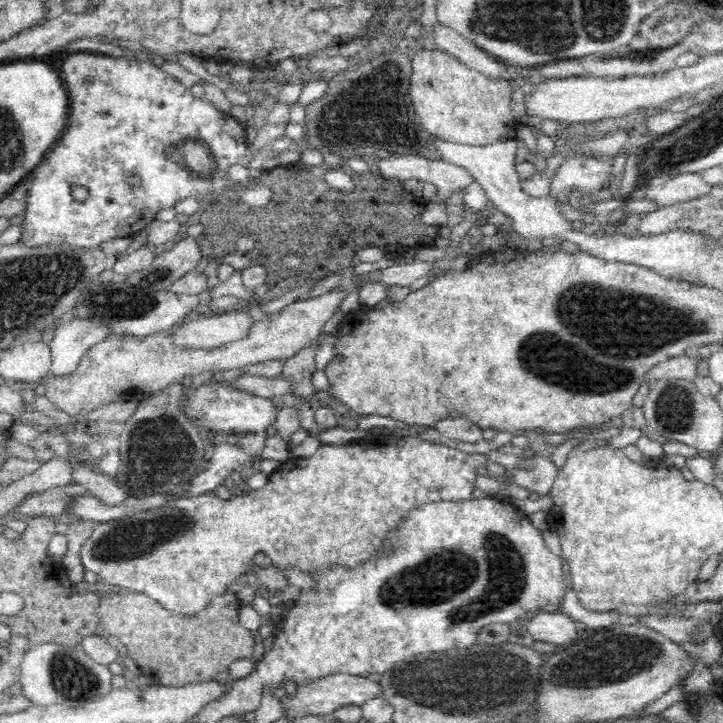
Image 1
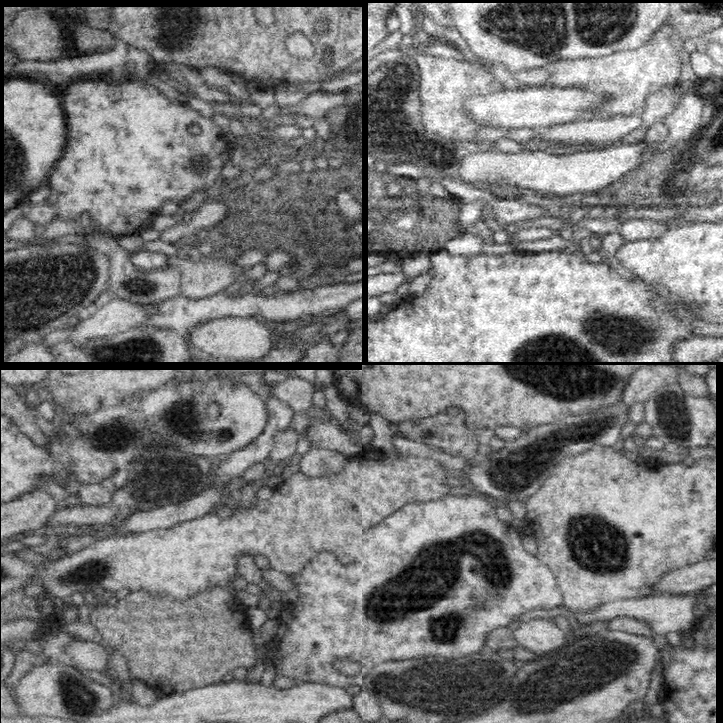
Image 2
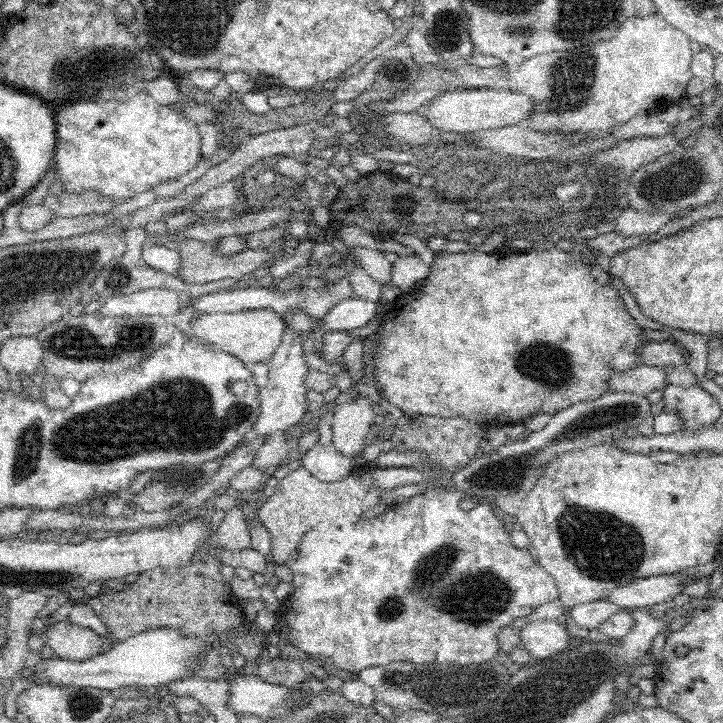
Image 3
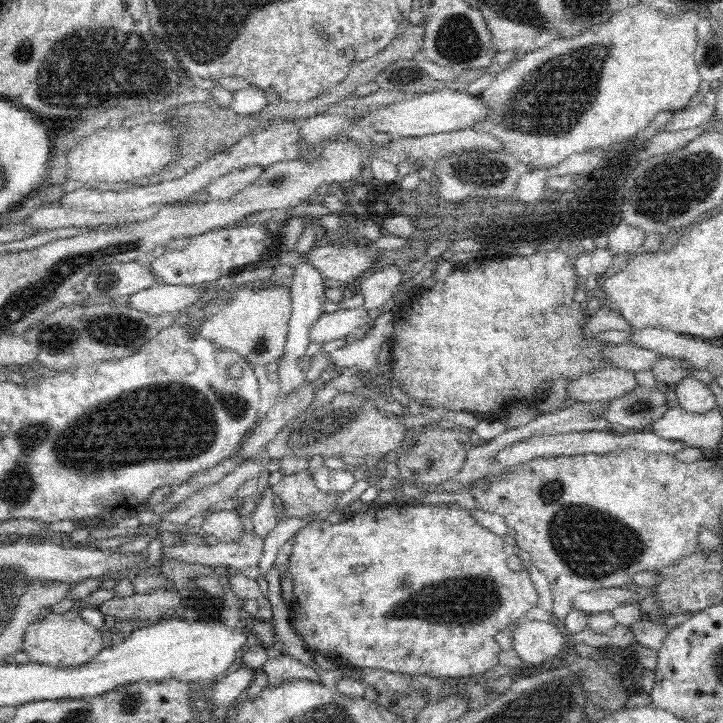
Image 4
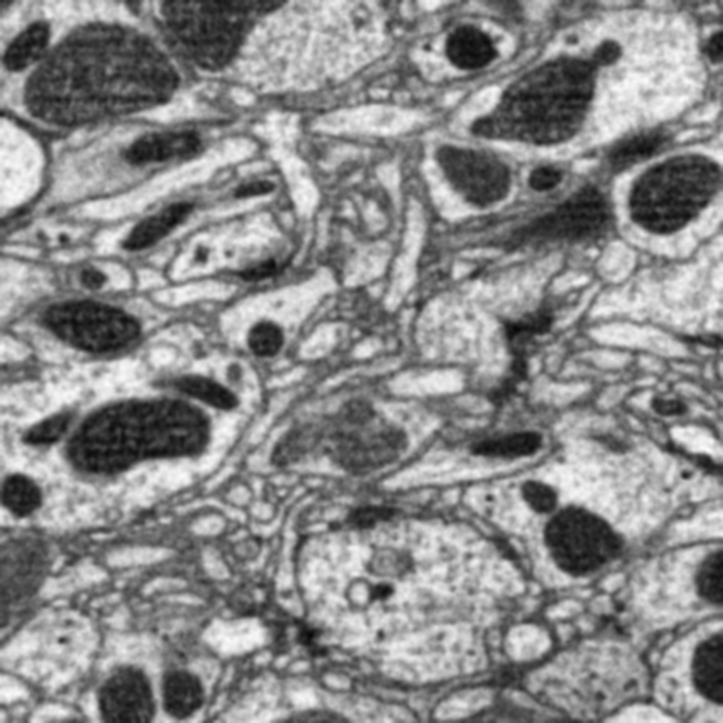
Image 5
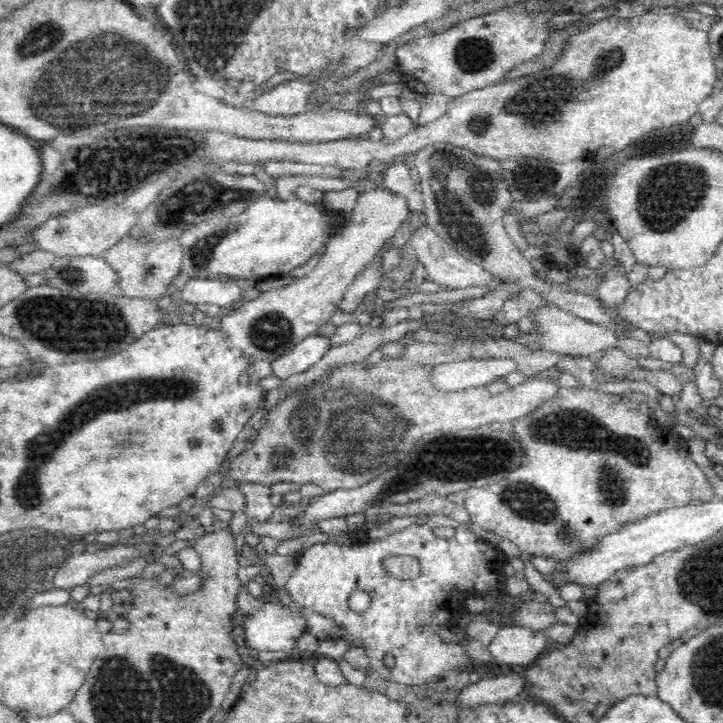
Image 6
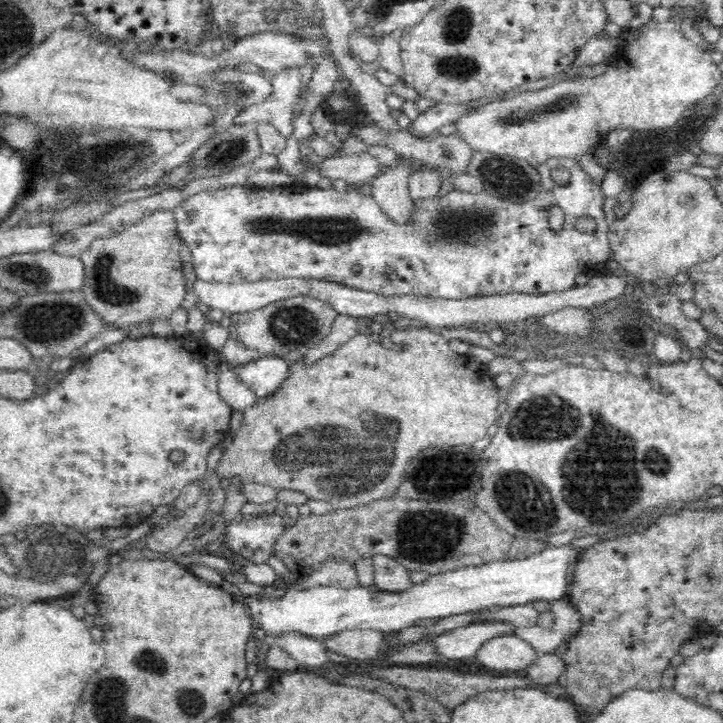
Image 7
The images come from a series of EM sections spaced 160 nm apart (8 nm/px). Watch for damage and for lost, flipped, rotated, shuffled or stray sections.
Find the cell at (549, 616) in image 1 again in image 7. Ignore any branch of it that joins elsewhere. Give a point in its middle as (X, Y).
(502, 653)

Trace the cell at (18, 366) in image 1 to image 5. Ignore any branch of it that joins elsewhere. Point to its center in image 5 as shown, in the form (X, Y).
(0, 347)

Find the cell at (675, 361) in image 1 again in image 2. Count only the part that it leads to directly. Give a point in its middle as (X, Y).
(645, 381)

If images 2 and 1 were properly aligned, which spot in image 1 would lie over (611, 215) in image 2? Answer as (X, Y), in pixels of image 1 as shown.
(605, 212)

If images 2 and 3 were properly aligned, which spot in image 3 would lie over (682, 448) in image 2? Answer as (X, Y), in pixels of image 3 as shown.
(689, 445)

